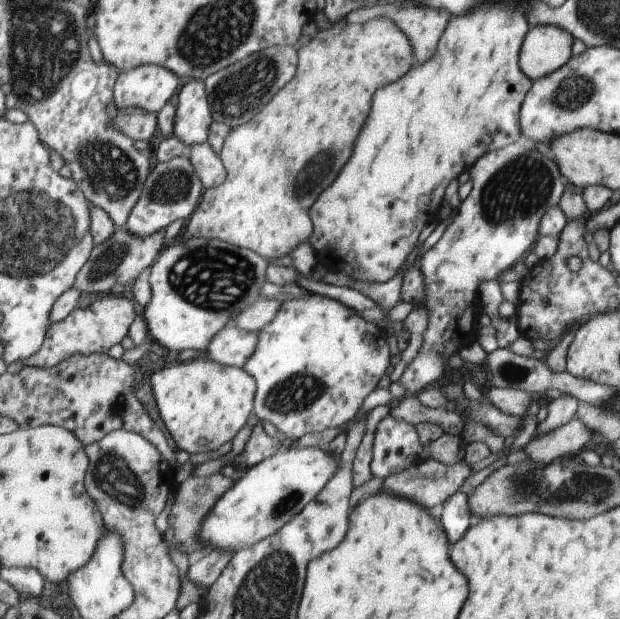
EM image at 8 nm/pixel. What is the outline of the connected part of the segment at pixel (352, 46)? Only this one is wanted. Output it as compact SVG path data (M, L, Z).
M377 17L366 23L353 23L348 24L345 19L338 21L334 27L322 30L313 35L312 39L306 44L302 45L298 51L298 71L294 75L294 81L290 81L286 87L282 87L282 91L278 91L272 101L262 107L260 113L254 115L252 121L240 125L240 127L232 128L222 151L219 154L222 164L226 169L226 180L222 185L217 187L206 189L203 191L201 201L196 207L194 214L184 224L184 229L181 238L184 241L188 239L194 239L194 237L200 237L208 239L222 239L222 241L230 241L232 245L238 245L238 247L246 247L246 249L252 249L254 253L258 253L260 257L268 261L276 260L277 258L285 257L296 248L296 246L303 242L308 242L314 227L308 215L308 207L314 203L314 199L318 197L318 193L322 193L322 189L326 189L328 185L332 185L332 181L336 179L336 175L340 173L340 169L346 165L346 161L350 159L352 155L352 147L354 147L354 141L358 137L358 133L362 131L368 115L370 115L370 99L372 95L376 93L376 89L380 89L382 85L388 85L388 83L394 83L403 77L414 64L414 51L412 51L412 45L408 41L408 37L398 29L398 27L388 17Z

